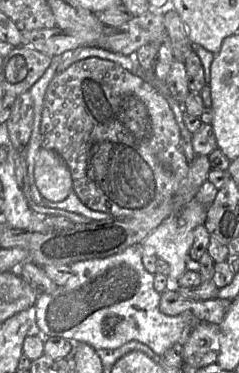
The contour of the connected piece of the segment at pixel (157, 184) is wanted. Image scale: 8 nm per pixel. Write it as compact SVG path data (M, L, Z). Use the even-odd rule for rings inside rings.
M88 58L78 61L65 71L56 74L50 81L44 100L41 120L41 146L43 149L54 151L68 166L72 182L73 192L80 201L89 209L110 214L114 219L128 218L139 213L158 209L163 204L169 206L169 215L172 215L172 199L181 181L186 177L189 164L184 156L181 144L181 133L176 122L175 115L167 100L152 85L137 75L124 69L117 63L99 58Z

